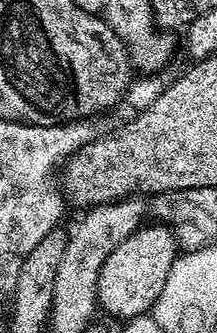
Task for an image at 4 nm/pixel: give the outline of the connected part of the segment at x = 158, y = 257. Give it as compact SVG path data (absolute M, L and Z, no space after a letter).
M163 225L140 227L112 251L99 272L98 300L100 310L115 317L142 317L151 304L163 296L163 288L172 269L176 268L175 237Z

